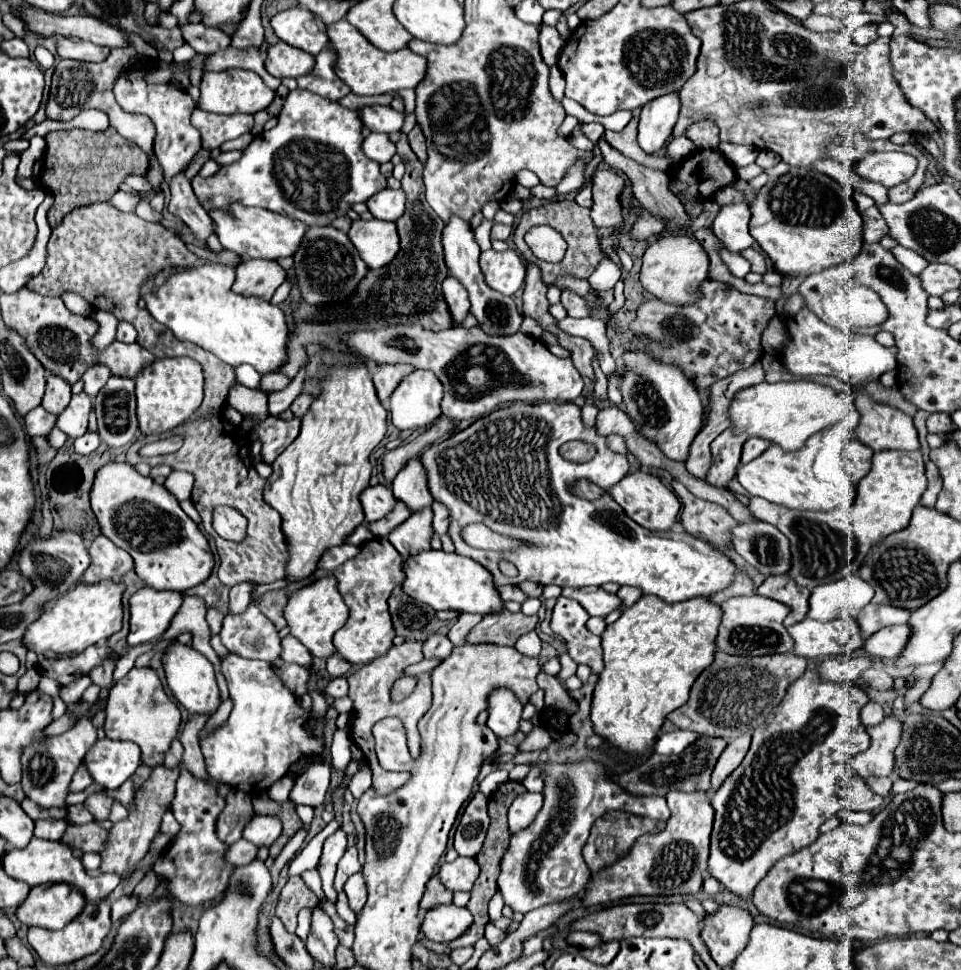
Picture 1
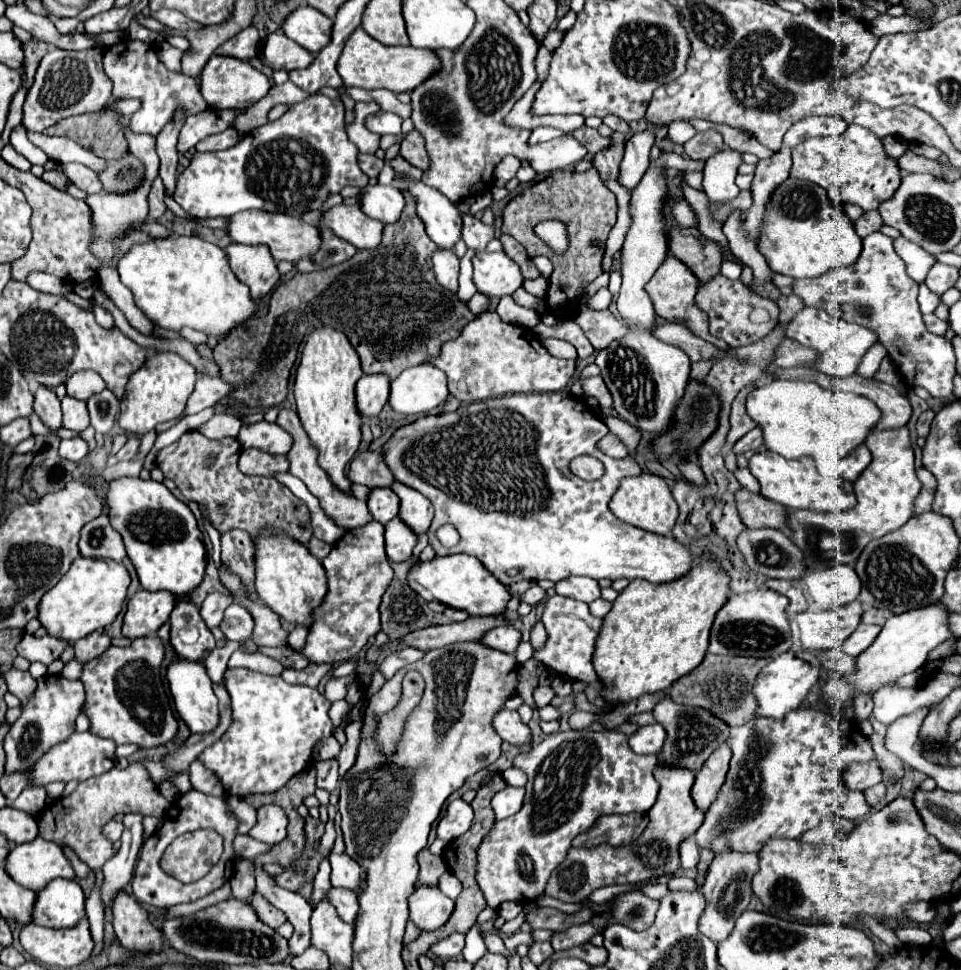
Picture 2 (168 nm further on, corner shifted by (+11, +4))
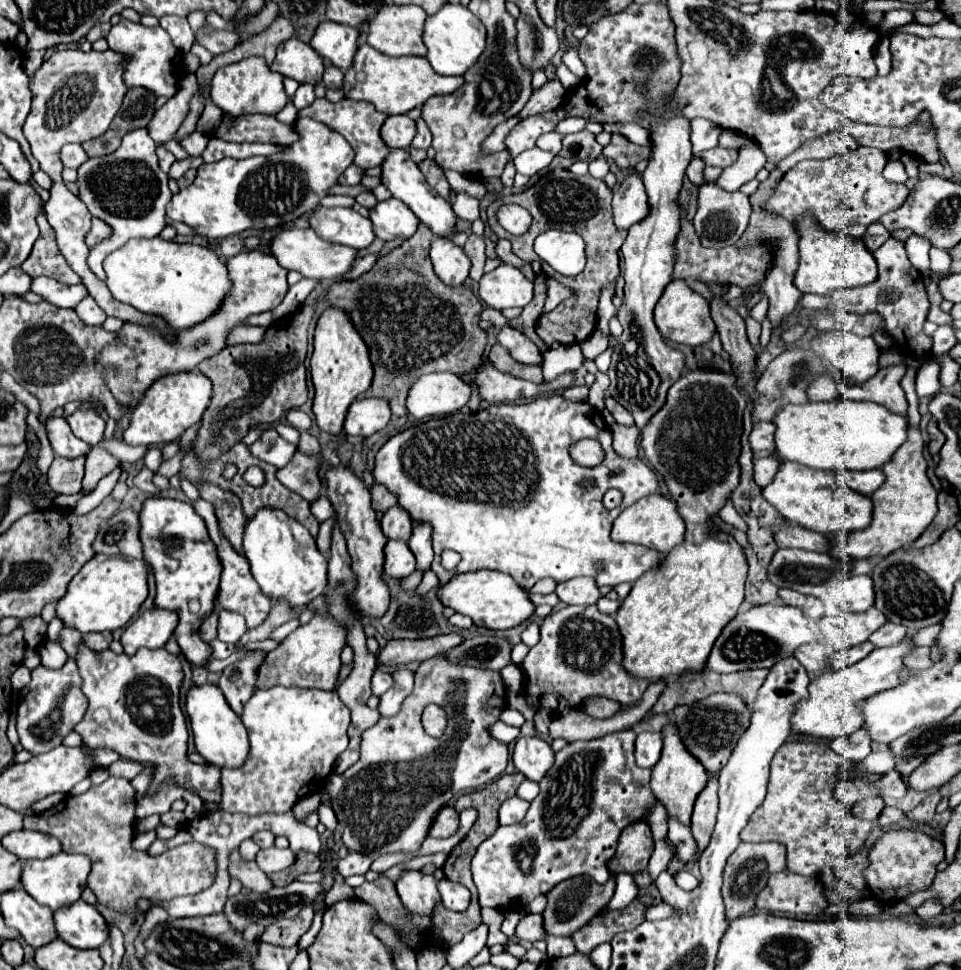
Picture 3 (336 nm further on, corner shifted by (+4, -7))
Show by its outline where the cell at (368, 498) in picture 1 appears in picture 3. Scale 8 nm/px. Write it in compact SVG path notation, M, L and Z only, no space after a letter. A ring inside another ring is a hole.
M393 506L391 510L387 510L381 518L381 530L389 540L401 540L407 542L411 538L413 532L413 520L409 516L409 512L405 512L399 506Z

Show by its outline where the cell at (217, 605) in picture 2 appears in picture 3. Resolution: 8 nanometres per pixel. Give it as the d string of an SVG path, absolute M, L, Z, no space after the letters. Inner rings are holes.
M213 612L207 620L203 620L203 624L199 626L199 636L201 636L201 640L203 642L213 642L217 636L215 636L215 632L217 632L217 612Z

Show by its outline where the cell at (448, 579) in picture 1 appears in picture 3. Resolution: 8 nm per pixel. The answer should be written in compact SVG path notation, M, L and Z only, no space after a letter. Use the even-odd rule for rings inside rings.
M479 570L479 572L467 572L463 576L455 576L455 580L439 588L439 600L443 600L443 604L453 608L455 612L469 616L475 626L483 626L491 630L515 628L525 620L529 620L535 612L535 604L531 602L529 592L523 590L515 580L511 580L509 574L495 570Z

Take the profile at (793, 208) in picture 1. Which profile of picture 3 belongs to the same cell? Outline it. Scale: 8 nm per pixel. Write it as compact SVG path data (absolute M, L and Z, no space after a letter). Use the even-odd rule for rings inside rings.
M803 216L803 220L799 220L799 256L795 286L803 294L825 296L835 290L865 286L877 280L877 262L861 238L853 238L845 232L823 232L811 216Z

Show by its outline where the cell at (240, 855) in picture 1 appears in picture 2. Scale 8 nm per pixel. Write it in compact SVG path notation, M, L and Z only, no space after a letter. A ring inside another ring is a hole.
M236 835L236 839L234 839L234 853L244 859L254 859L256 855L260 855L268 849L270 849L270 845L264 845L248 835Z

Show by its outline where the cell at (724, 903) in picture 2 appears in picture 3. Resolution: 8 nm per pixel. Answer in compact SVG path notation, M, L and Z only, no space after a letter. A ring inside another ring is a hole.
M741 842L729 856L723 870L723 900L727 906L727 918L735 920L755 908L755 896L765 888L771 872L785 868L785 848L779 842Z

